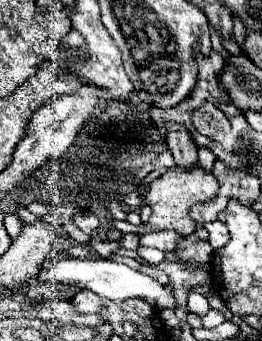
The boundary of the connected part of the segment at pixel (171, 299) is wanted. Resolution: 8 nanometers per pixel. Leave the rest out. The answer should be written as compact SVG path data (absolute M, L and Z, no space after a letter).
M59 258L55 260L49 270L43 272L45 280L57 280L65 284L79 284L81 288L93 290L95 294L109 298L109 300L127 300L127 298L139 298L145 300L153 310L161 312L165 308L177 310L177 300L175 294L169 286L161 286L157 280L149 278L147 274L133 270L125 264L117 264L113 260L75 260L75 258Z

